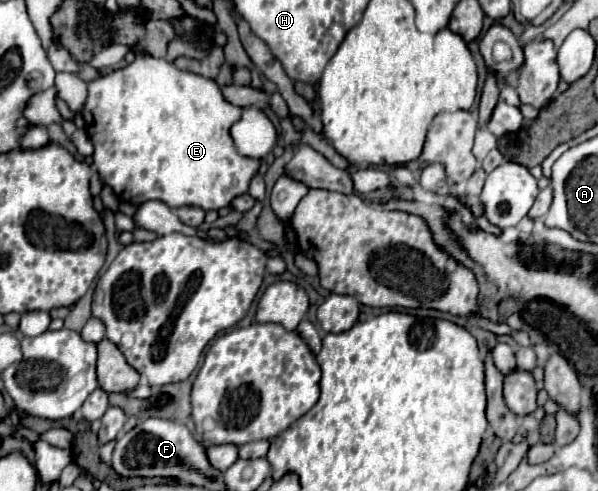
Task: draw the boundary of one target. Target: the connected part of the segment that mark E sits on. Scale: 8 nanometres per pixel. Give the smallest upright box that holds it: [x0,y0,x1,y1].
[83,54,263,212]

